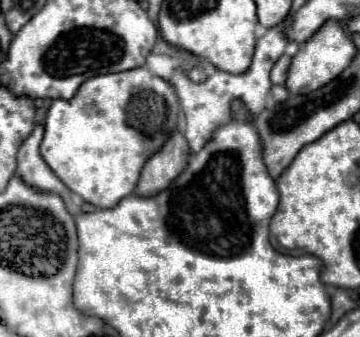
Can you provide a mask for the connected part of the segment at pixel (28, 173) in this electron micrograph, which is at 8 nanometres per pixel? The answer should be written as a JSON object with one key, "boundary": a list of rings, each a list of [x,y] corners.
{"boundary":[[[35,125],[33,133],[25,139],[25,143],[19,149],[17,155],[17,173],[23,177],[23,181],[27,181],[29,185],[43,189],[43,191],[57,191],[61,193],[65,199],[69,199],[65,185],[59,181],[59,177],[49,169],[49,165],[45,163],[45,159],[39,153],[39,145],[43,141],[43,125]]]}

